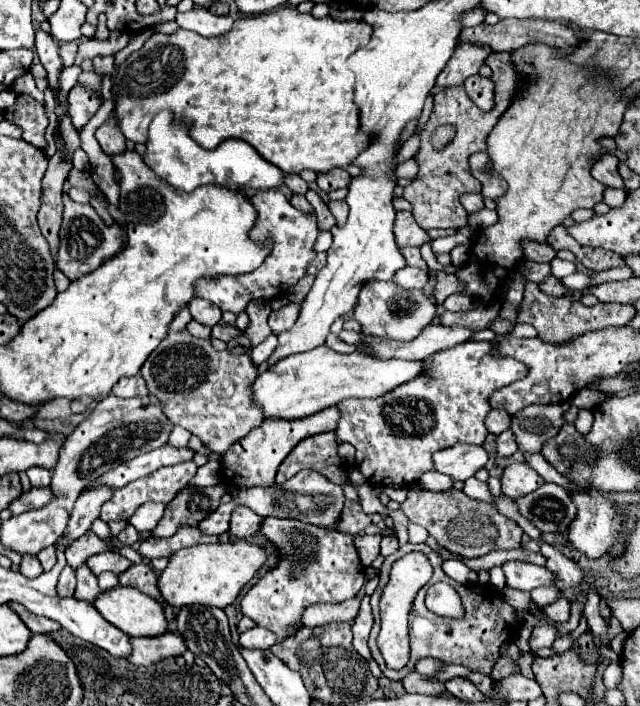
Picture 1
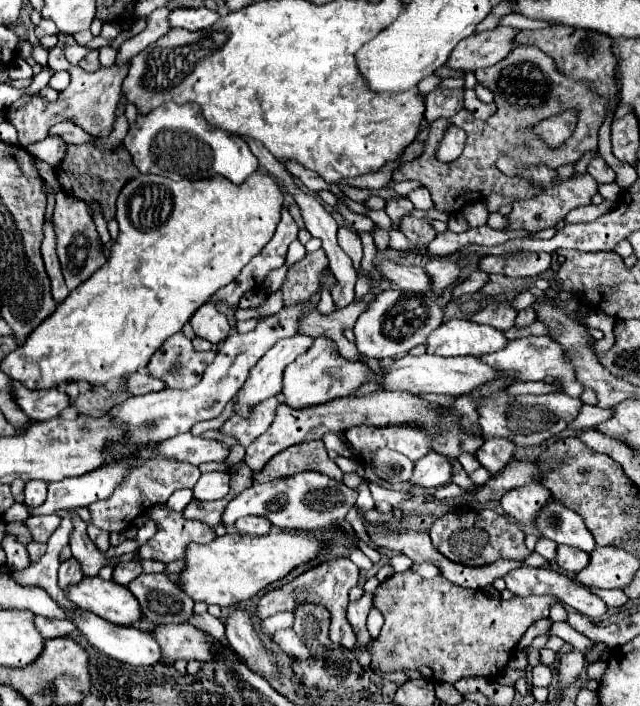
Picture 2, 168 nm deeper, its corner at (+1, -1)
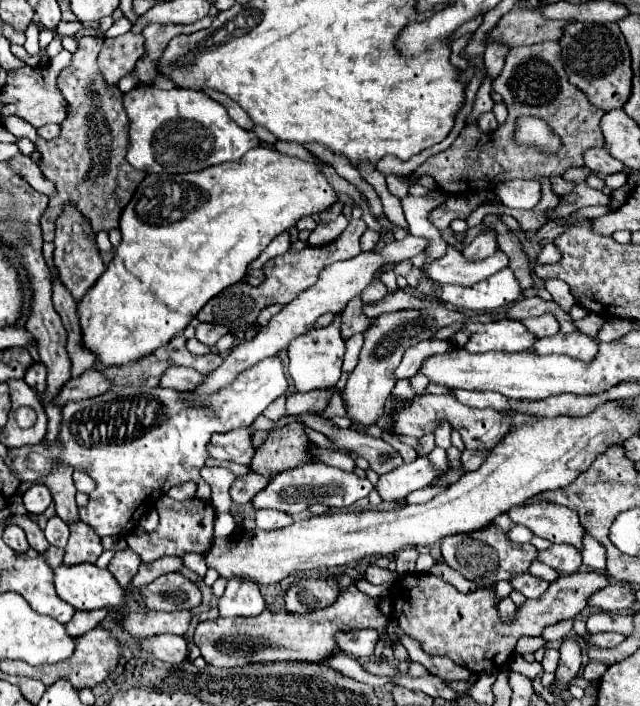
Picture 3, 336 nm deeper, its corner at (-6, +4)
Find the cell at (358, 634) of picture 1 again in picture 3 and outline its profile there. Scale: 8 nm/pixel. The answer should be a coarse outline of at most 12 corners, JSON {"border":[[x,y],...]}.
{"border":[[356,585],[310,613],[218,617],[194,643],[212,667],[324,663],[340,631],[388,619]]}

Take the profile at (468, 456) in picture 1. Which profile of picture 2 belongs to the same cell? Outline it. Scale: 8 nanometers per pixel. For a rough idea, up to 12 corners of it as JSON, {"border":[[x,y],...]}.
{"border":[[431,452],[415,462],[411,482],[427,490],[449,484],[451,460]]}

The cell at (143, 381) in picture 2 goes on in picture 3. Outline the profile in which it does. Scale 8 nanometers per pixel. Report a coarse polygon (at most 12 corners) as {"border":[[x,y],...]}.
{"border":[[170,367],[160,387],[192,391],[206,375],[190,367]]}

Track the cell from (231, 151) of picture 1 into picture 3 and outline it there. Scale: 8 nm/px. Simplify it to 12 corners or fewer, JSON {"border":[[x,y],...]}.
{"border":[[202,91],[124,93],[126,161],[200,171],[260,145]]}

